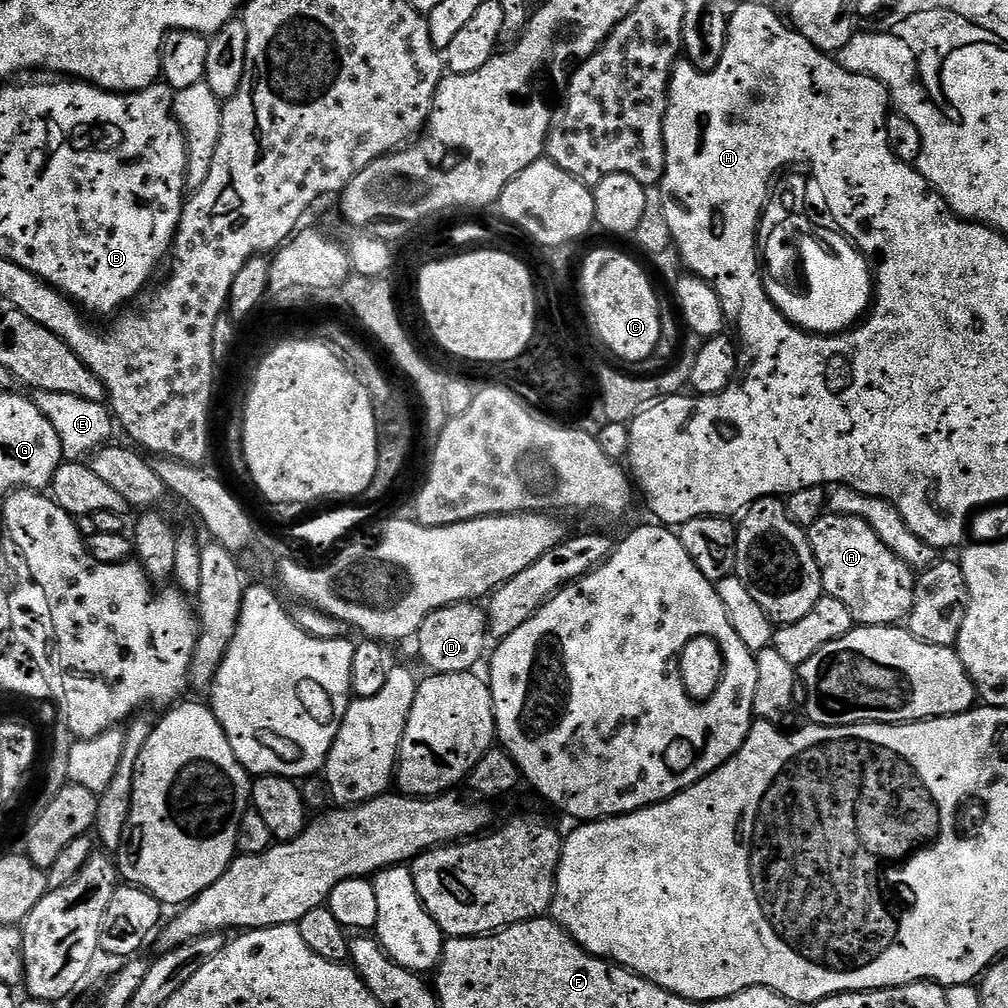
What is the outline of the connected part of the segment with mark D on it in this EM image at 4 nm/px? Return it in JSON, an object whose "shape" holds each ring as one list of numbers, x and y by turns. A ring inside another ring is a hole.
{"shape":[[476,602,442,606,442,610,434,610,434,614,422,622,420,631,414,637,414,644,420,647,420,660,428,667,429,673,472,672,483,656,485,659,490,644,487,611]]}

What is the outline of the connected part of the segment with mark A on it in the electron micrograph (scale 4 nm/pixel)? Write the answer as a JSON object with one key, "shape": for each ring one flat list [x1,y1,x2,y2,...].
{"shape":[[825,514,806,531,820,567,825,593,838,598,838,602,850,610,857,625,896,626,907,621,914,606,917,573,874,534,865,520]]}

